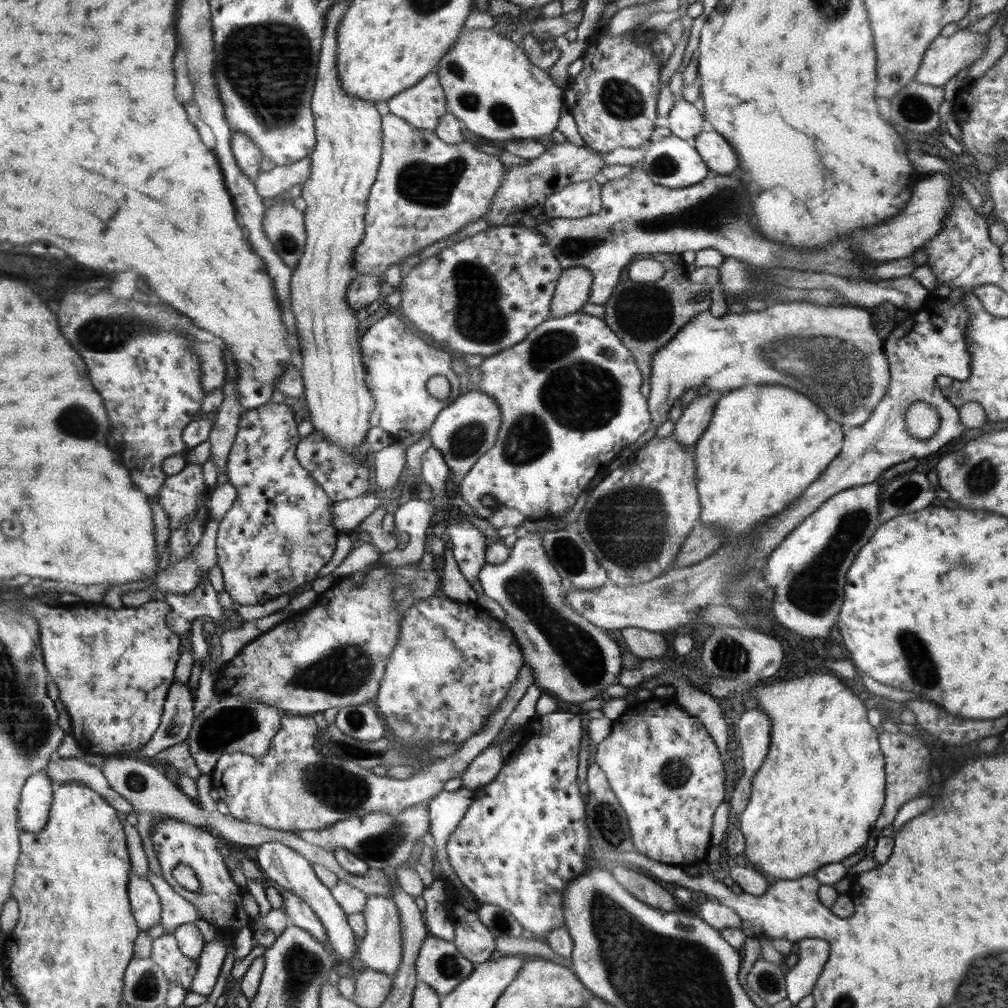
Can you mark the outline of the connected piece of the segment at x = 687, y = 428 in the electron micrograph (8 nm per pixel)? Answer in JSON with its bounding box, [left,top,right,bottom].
[673,394,716,446]

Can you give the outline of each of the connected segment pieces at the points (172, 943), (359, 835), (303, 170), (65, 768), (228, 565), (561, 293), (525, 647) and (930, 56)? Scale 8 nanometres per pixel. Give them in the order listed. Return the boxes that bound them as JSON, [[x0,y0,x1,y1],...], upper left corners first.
[[149,933,199,990],[296,801,435,868],[254,158,311,199],[46,757,135,814],[216,401,339,605],[551,265,593,317],[478,532,623,705],[915,28,988,88]]

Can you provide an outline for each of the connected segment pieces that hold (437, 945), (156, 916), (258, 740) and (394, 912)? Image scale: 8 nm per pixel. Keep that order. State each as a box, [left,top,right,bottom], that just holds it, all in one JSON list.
[[415,934,476,995],[127,871,161,931],[187,696,282,776],[356,895,402,979]]

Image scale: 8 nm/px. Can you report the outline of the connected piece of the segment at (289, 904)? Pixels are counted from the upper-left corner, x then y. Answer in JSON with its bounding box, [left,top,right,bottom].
[281,889,327,944]

